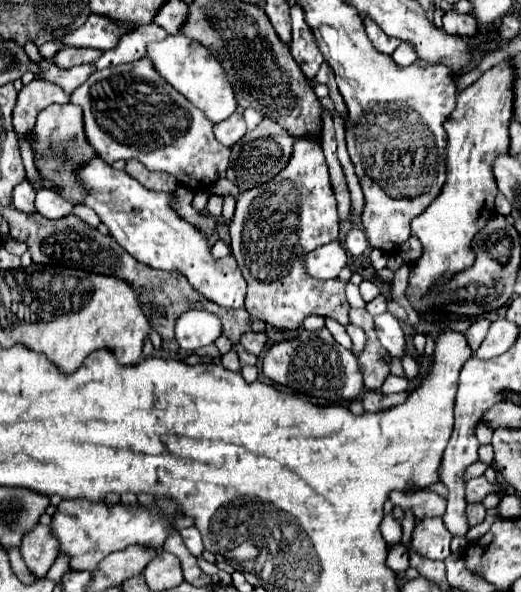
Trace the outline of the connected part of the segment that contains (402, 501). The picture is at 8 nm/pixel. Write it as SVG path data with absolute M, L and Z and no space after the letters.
M419 489L417 493L401 493L401 491L391 491L389 499L393 505L399 505L401 509L411 509L417 519L427 519L427 517L443 517L447 499L433 493L431 489Z

